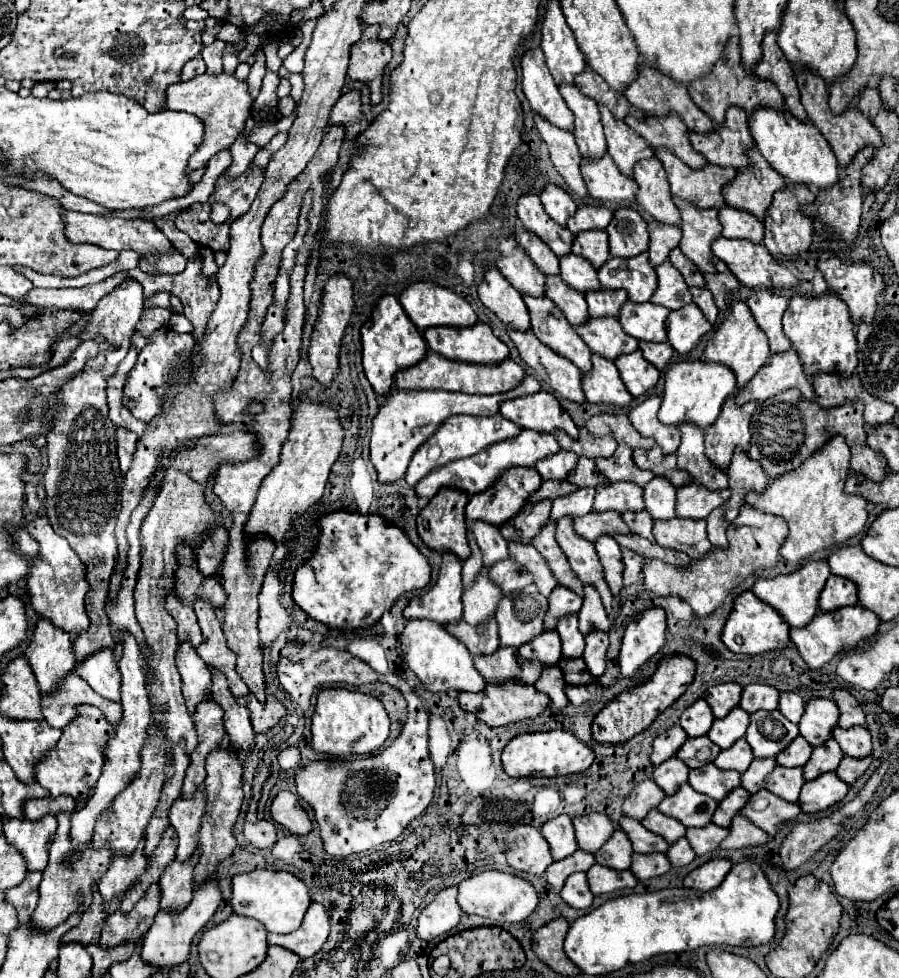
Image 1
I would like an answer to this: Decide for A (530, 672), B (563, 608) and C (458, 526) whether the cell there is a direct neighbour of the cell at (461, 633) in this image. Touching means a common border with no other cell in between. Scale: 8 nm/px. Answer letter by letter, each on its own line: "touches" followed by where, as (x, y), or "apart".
A: touches (487, 654)
B: apart
C: apart

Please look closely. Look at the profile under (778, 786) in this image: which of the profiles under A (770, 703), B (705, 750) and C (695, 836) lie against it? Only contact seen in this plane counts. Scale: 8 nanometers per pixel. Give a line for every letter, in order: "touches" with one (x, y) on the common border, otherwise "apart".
A: apart
B: apart
C: apart

